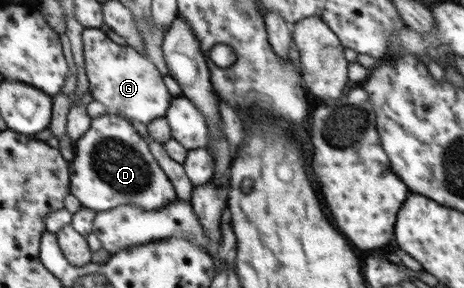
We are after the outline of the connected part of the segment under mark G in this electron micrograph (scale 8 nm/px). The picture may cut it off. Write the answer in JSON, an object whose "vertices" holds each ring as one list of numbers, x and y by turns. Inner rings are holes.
{"vertices":[[85,28,82,34,83,59,85,74,89,80,89,92,93,100,98,100,106,107,107,115,119,115,128,121,150,125,156,118,163,118,170,108,173,96,164,85,164,76,157,66,147,57,138,54,130,46,120,46,112,42,101,29]]}

